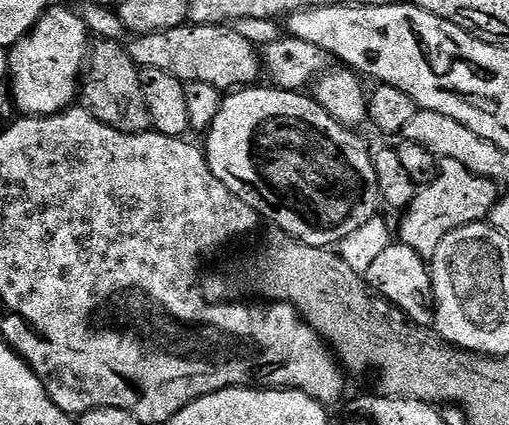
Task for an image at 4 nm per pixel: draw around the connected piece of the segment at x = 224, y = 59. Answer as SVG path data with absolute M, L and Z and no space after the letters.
M186 24L156 30L153 34L137 34L134 39L133 43L128 43L127 49L138 67L169 74L182 84L202 82L220 92L232 92L256 83L263 74L258 47L239 36L232 25Z

